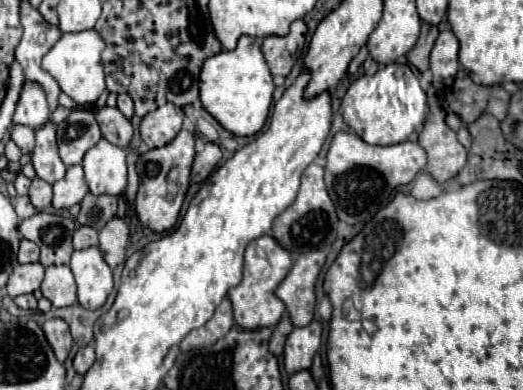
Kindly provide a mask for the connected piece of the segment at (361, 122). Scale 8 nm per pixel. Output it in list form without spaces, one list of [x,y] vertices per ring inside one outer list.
[[[387,64],[373,76],[359,76],[351,82],[339,108],[345,124],[367,144],[399,144],[409,138],[413,130],[421,130],[427,112],[427,98],[417,74],[408,64]]]

